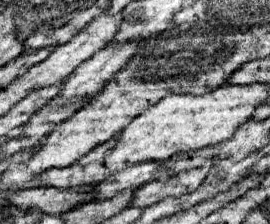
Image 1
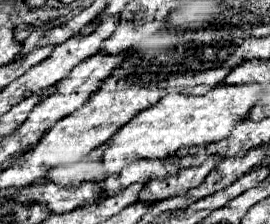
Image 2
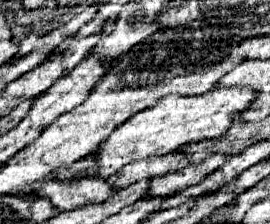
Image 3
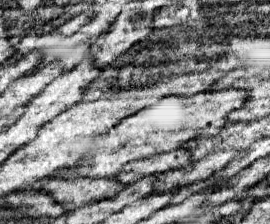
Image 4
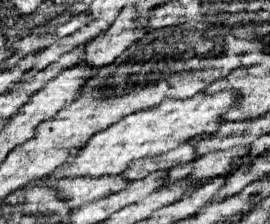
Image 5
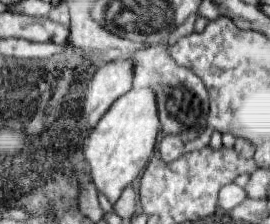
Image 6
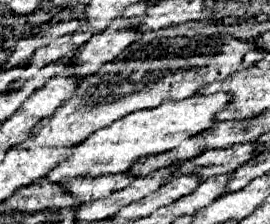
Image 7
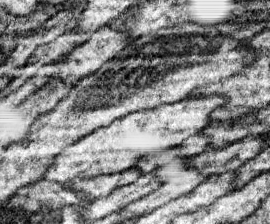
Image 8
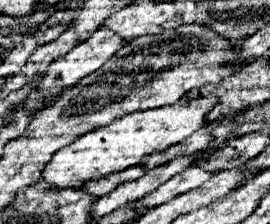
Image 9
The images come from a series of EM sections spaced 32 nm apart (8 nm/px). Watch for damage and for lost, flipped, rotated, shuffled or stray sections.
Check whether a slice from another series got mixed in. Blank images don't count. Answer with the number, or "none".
6

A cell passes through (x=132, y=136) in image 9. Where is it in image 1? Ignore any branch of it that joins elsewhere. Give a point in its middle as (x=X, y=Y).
(x=180, y=124)

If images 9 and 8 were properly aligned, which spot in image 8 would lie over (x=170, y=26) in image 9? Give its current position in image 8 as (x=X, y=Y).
(x=170, y=26)

